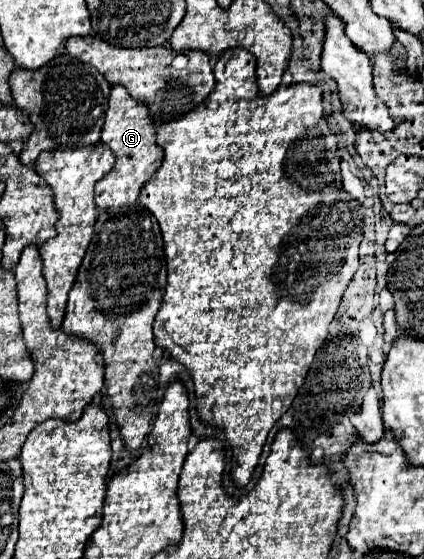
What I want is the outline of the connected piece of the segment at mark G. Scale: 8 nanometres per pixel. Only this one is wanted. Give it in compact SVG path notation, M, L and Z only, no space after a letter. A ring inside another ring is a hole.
M113 87L109 97L109 109L105 113L105 125L101 131L101 143L115 153L113 169L95 185L95 205L99 209L113 209L133 205L139 197L141 187L161 167L163 151L155 143L155 127L149 119L149 109L125 91L125 87Z

